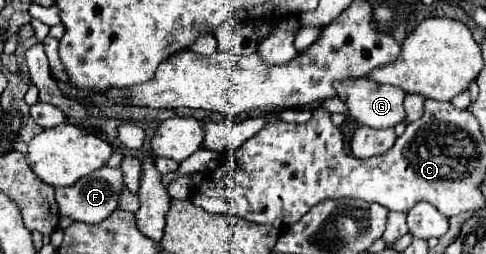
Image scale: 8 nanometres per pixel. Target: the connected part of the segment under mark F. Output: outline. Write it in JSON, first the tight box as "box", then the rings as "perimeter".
{"box":[54,167,122,223],"perimeter":[[[104,167],[104,169],[98,169],[96,173],[90,173],[88,177],[82,177],[80,181],[76,181],[76,185],[56,187],[54,191],[56,191],[56,203],[60,209],[60,215],[82,223],[100,223],[116,209],[120,189],[122,189],[122,171]]]}

